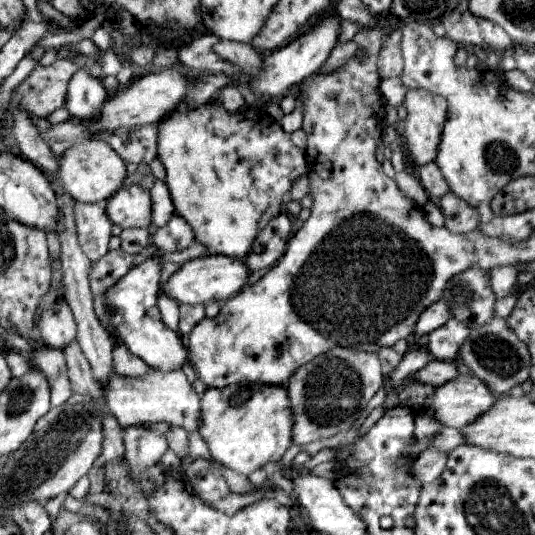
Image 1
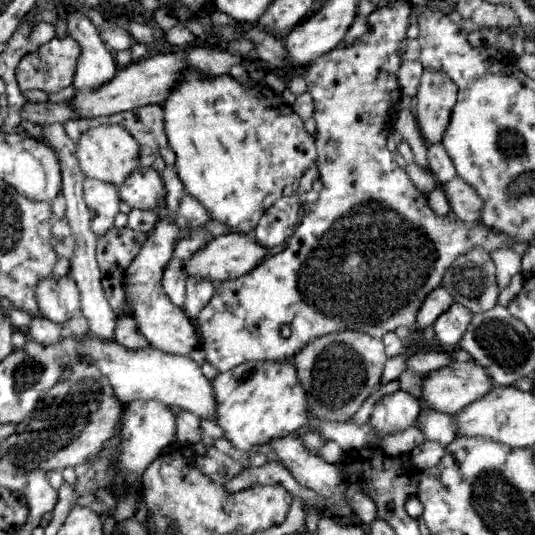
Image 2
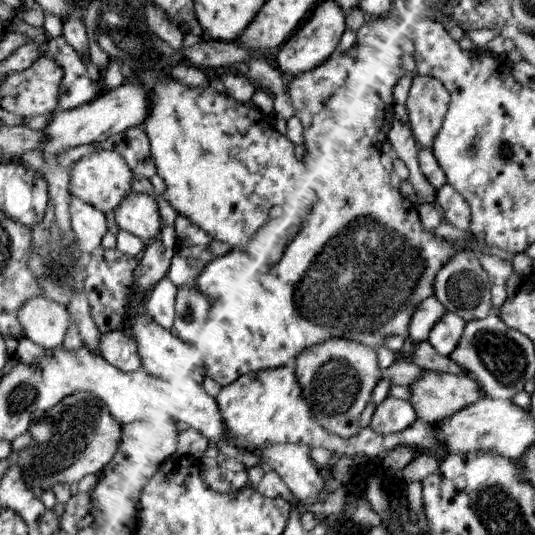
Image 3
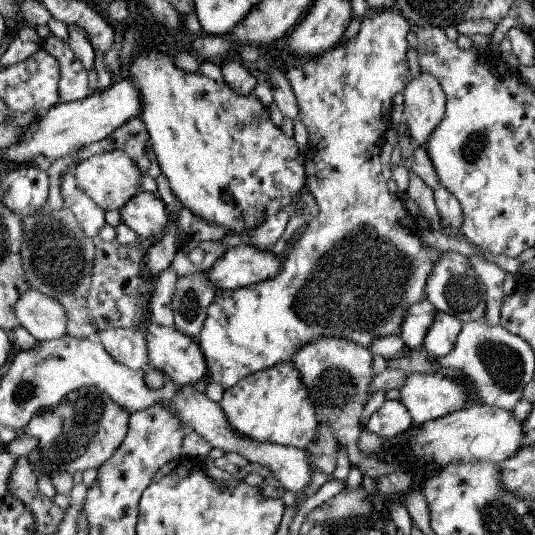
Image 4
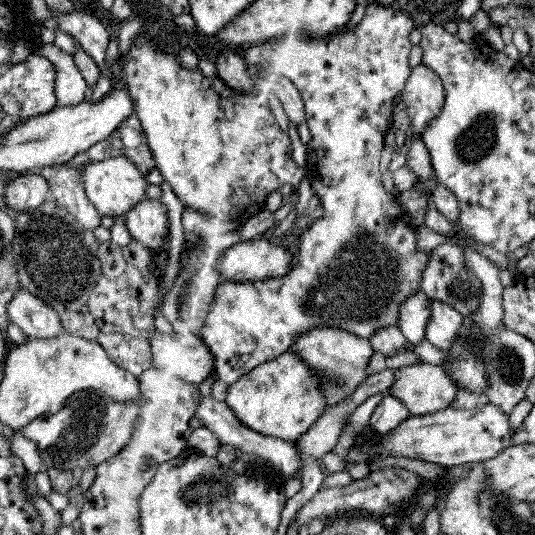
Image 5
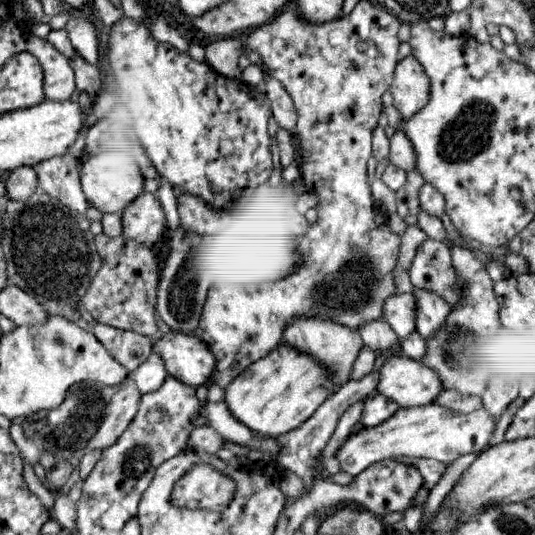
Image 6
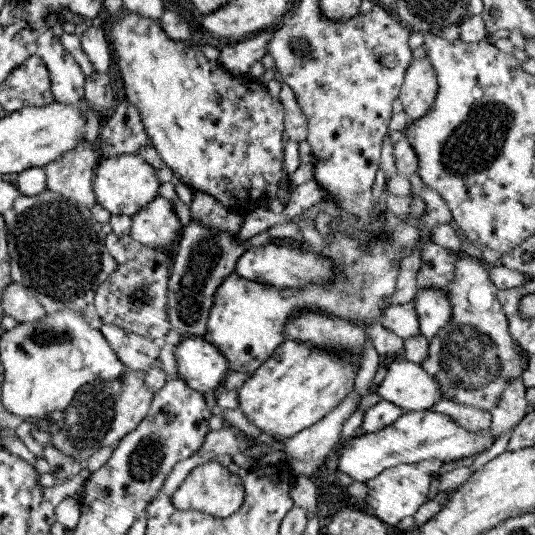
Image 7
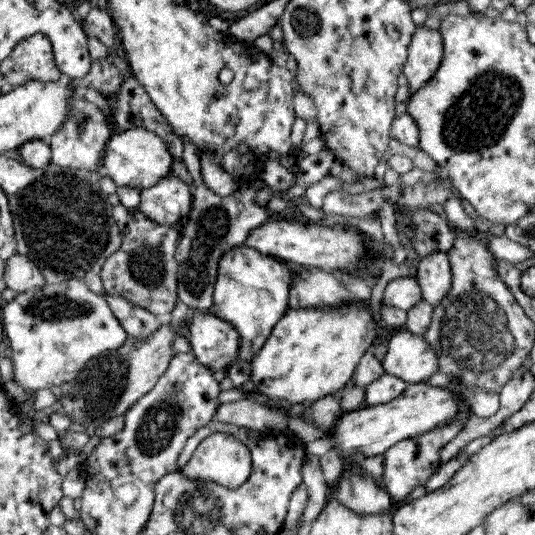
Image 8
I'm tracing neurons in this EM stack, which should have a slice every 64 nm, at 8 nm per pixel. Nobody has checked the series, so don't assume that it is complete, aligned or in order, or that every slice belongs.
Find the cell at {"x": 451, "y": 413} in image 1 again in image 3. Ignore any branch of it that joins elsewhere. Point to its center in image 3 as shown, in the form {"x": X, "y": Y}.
{"x": 435, "y": 395}

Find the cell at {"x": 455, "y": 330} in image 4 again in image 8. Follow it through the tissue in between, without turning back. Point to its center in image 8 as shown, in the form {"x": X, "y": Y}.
{"x": 434, "y": 274}

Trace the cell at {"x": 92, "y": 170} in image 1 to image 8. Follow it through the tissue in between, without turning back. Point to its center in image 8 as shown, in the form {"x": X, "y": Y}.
{"x": 137, "y": 159}

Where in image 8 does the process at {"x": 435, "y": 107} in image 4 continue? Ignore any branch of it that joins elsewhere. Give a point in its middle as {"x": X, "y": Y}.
{"x": 425, "y": 54}

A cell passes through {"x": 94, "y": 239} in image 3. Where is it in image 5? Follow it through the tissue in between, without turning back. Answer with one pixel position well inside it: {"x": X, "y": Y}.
{"x": 67, "y": 182}

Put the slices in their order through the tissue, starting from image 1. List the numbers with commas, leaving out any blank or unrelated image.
1, 2, 3, 4, 5, 6, 7, 8

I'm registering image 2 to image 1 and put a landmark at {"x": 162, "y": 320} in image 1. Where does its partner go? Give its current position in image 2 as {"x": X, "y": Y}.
{"x": 169, "y": 300}

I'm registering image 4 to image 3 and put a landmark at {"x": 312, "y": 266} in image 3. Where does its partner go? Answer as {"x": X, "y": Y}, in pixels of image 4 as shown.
{"x": 310, "y": 270}

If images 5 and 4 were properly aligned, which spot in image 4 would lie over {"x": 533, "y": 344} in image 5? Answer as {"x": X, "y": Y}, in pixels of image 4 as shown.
{"x": 532, "y": 348}

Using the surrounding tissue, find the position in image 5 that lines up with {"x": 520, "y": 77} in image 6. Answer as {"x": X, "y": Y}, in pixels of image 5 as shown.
{"x": 532, "y": 82}

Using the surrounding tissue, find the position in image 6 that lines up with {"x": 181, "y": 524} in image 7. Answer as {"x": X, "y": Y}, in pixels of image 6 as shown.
{"x": 177, "y": 521}

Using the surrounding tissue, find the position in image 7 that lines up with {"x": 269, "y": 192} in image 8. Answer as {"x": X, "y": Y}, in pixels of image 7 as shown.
{"x": 263, "y": 218}

